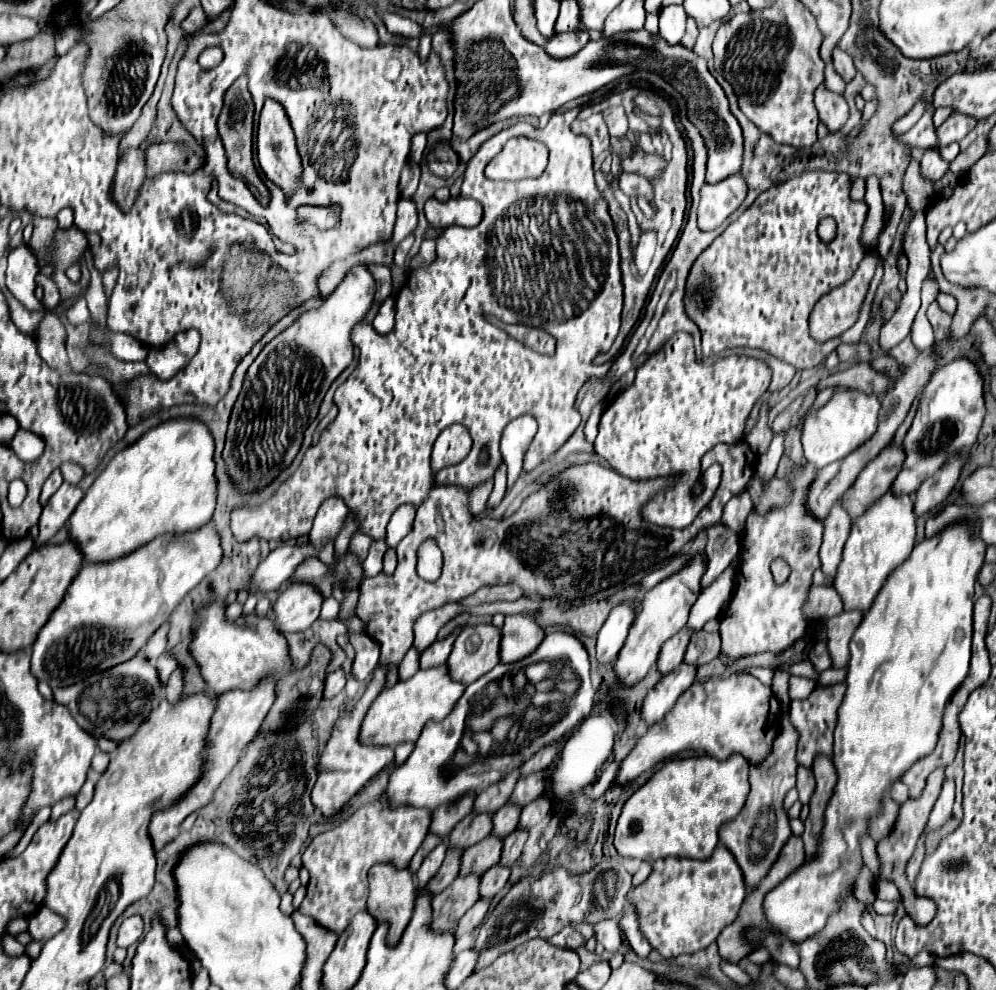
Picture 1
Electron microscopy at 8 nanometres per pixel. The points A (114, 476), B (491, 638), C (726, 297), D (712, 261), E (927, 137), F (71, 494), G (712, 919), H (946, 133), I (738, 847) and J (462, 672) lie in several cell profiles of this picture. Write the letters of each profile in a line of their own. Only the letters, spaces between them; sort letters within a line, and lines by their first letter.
A
B J
C D
E
F
G
H
I

